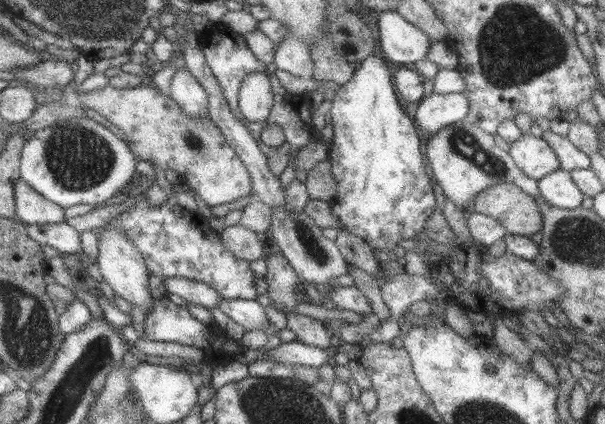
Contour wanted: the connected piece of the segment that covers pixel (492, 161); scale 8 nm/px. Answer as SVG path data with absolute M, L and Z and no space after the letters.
M464 119L441 128L427 138L424 141L423 152L427 157L431 178L437 182L444 196L461 210L464 210L473 196L503 182L511 182L529 196L541 199L537 181L525 176L513 163L509 154L495 146L493 135L483 132L473 124L465 122Z

